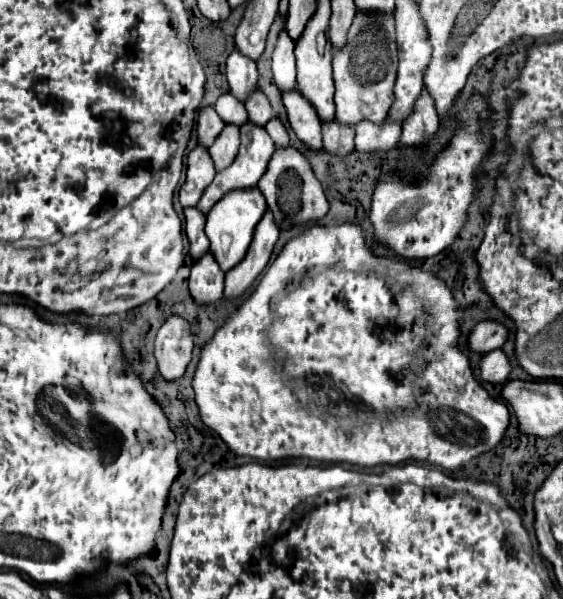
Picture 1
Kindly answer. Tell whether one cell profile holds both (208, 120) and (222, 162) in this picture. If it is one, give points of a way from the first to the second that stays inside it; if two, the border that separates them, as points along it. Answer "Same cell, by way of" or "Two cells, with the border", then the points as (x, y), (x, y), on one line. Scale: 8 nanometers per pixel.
Two cells, with the border (209, 149), (209, 147), (215, 142), (216, 136), (218, 136), (218, 134), (221, 134), (221, 131), (224, 129), (225, 123)

